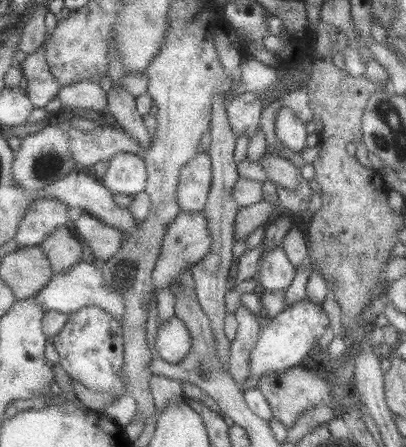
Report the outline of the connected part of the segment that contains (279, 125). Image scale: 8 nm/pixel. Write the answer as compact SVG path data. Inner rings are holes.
M288 107L282 108L280 113L276 114L276 130L280 143L292 152L302 152L307 148L306 125Z

